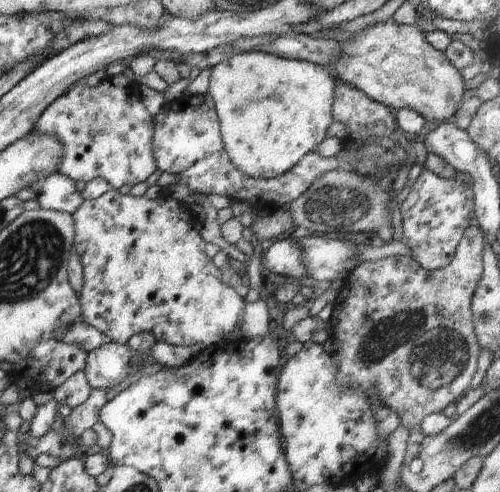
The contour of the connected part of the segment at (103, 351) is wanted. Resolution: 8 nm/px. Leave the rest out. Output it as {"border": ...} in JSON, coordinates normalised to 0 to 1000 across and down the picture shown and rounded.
{"border":[[[216,693],[174,717],[166,756],[184,793],[192,789],[214,795],[254,764],[264,740],[278,738],[266,730],[254,699],[240,701]]]}

